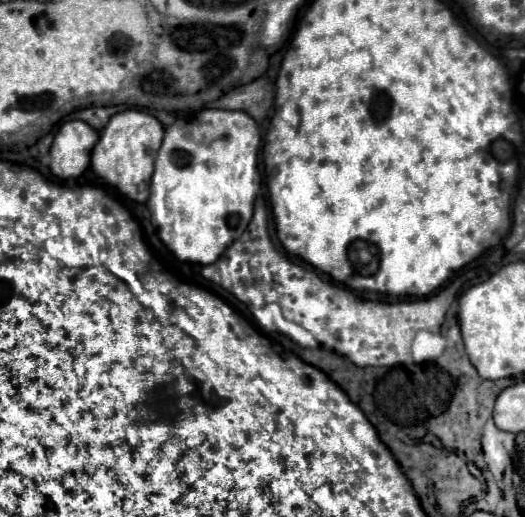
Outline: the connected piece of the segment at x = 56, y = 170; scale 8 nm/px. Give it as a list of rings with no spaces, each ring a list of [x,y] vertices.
[[[80,119],[66,121],[50,147],[52,175],[58,179],[80,177],[90,163],[90,151],[94,149],[98,137],[98,131],[88,123]]]

